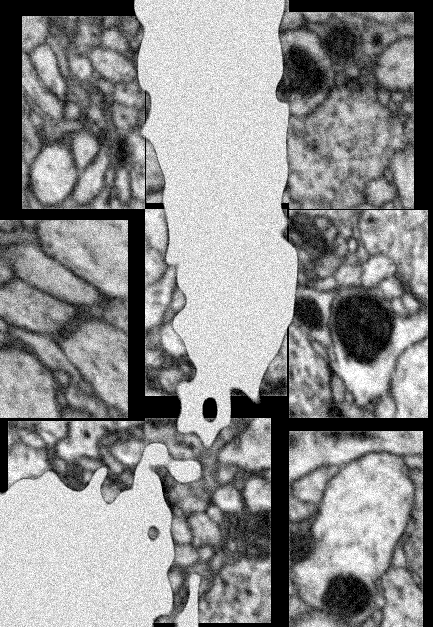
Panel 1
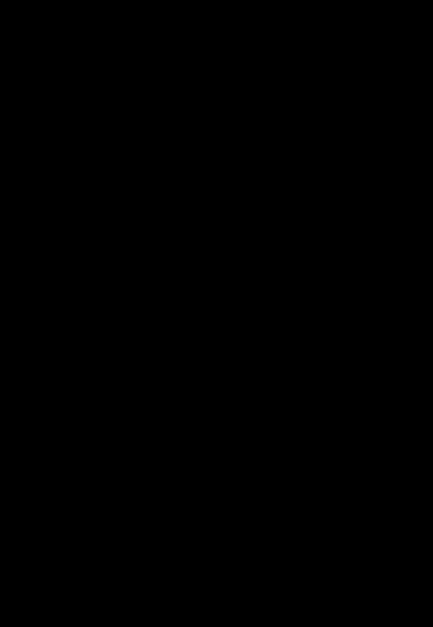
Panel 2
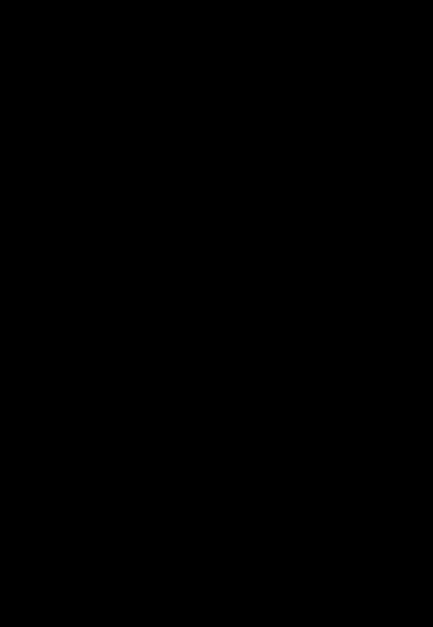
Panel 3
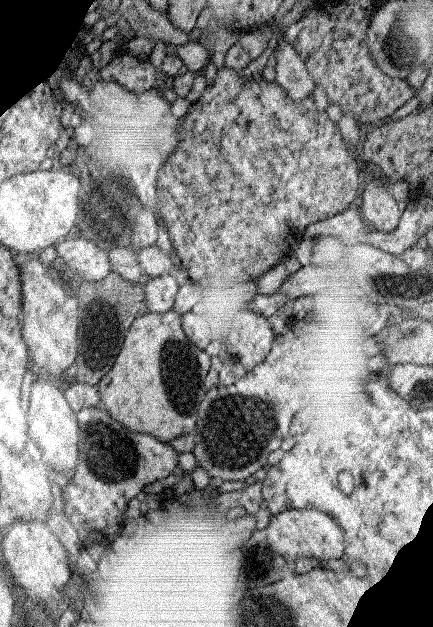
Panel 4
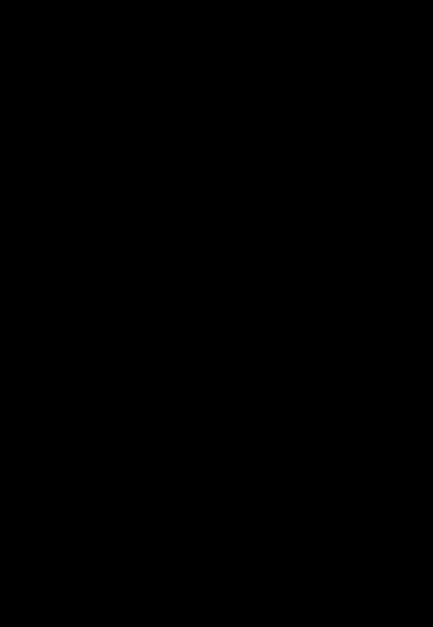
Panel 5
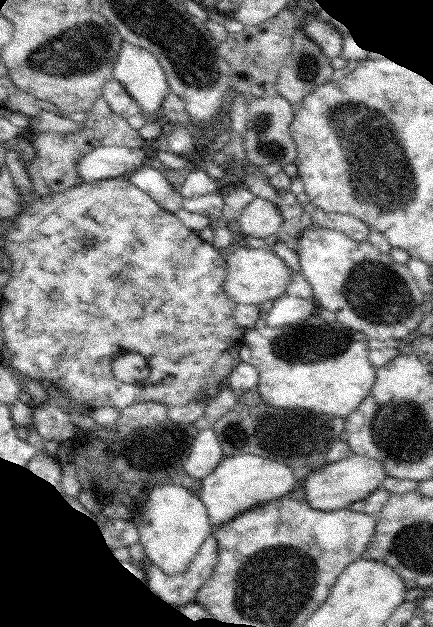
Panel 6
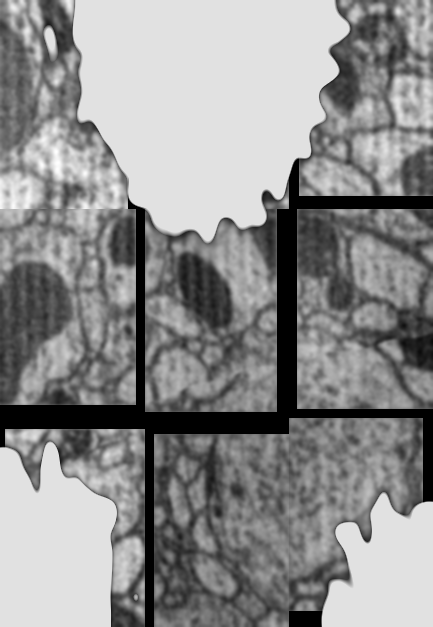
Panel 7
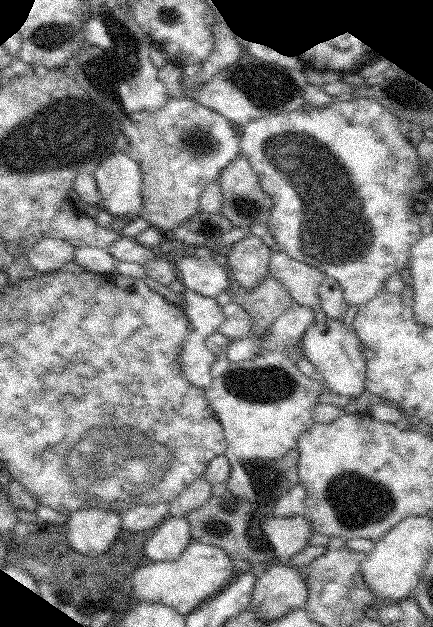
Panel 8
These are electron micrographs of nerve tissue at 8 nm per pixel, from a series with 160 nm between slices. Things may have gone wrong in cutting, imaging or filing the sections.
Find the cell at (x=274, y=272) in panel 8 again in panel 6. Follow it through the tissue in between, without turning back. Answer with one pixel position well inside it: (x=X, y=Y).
(x=358, y=232)

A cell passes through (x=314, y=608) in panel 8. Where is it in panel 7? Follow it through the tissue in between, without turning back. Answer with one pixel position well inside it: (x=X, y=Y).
(x=351, y=98)

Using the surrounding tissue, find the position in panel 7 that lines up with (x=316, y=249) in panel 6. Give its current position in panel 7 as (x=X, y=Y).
(x=113, y=320)

